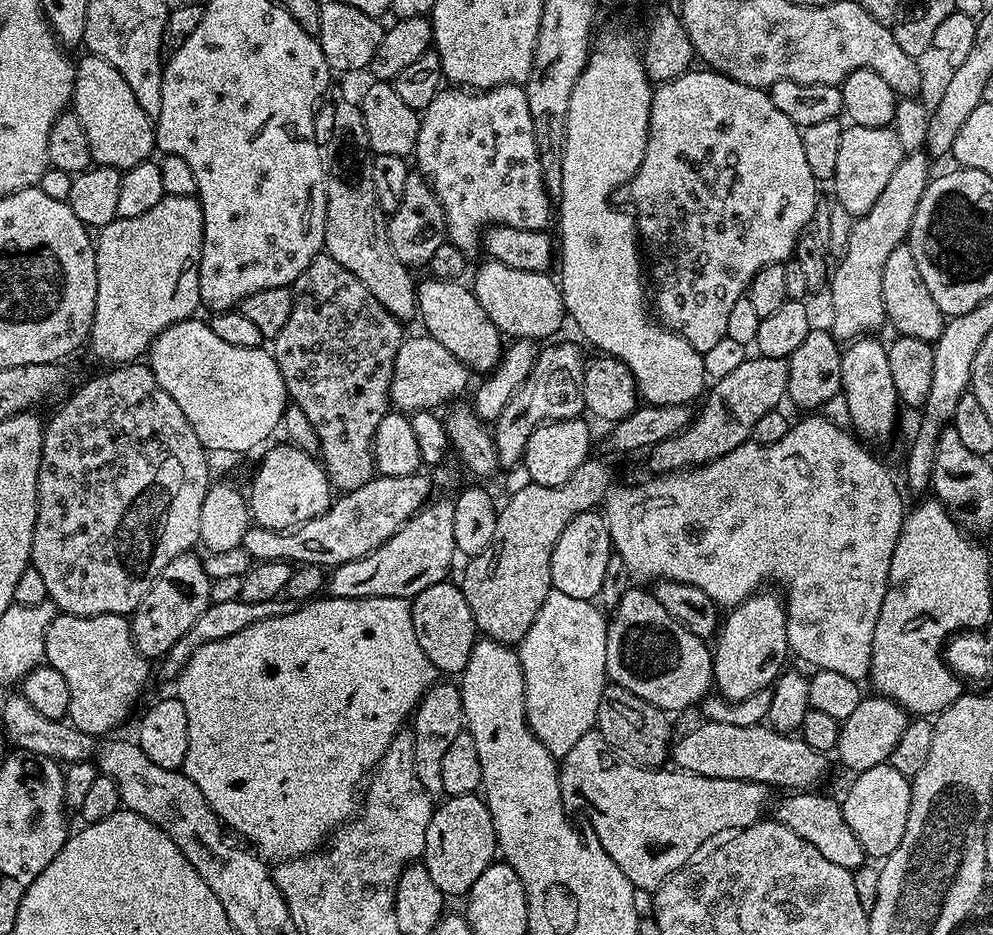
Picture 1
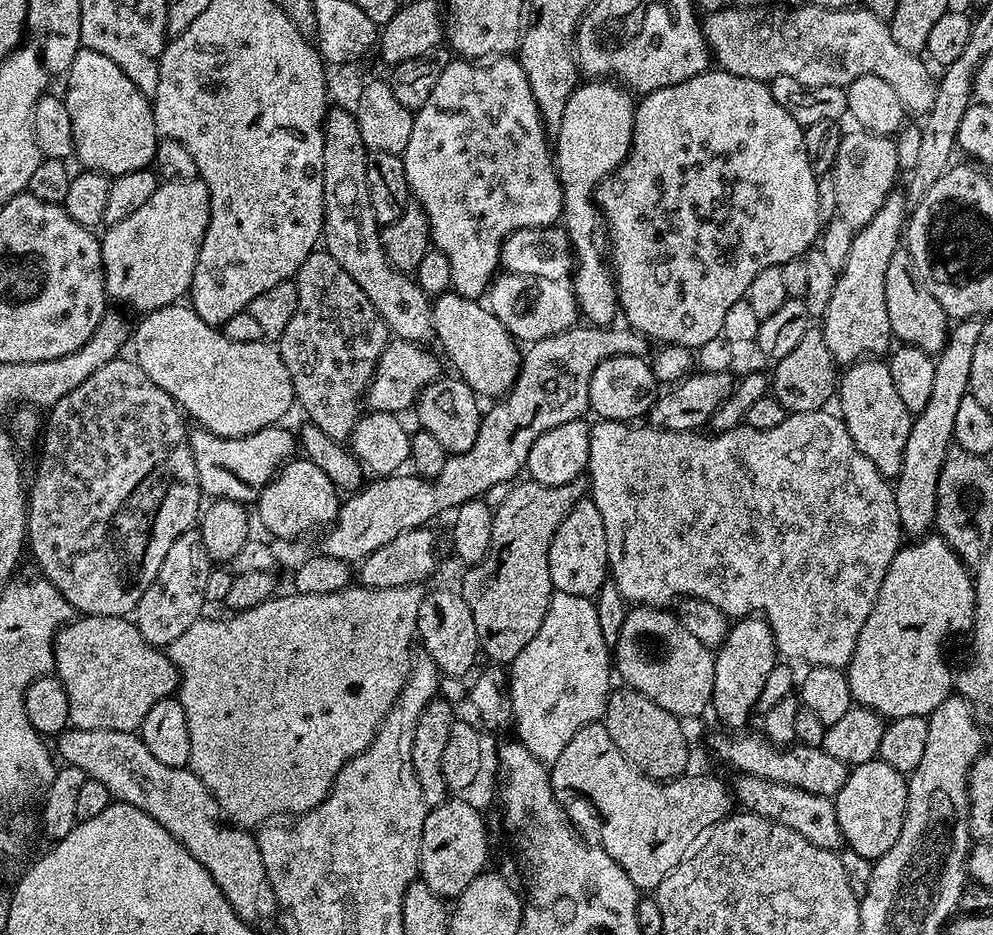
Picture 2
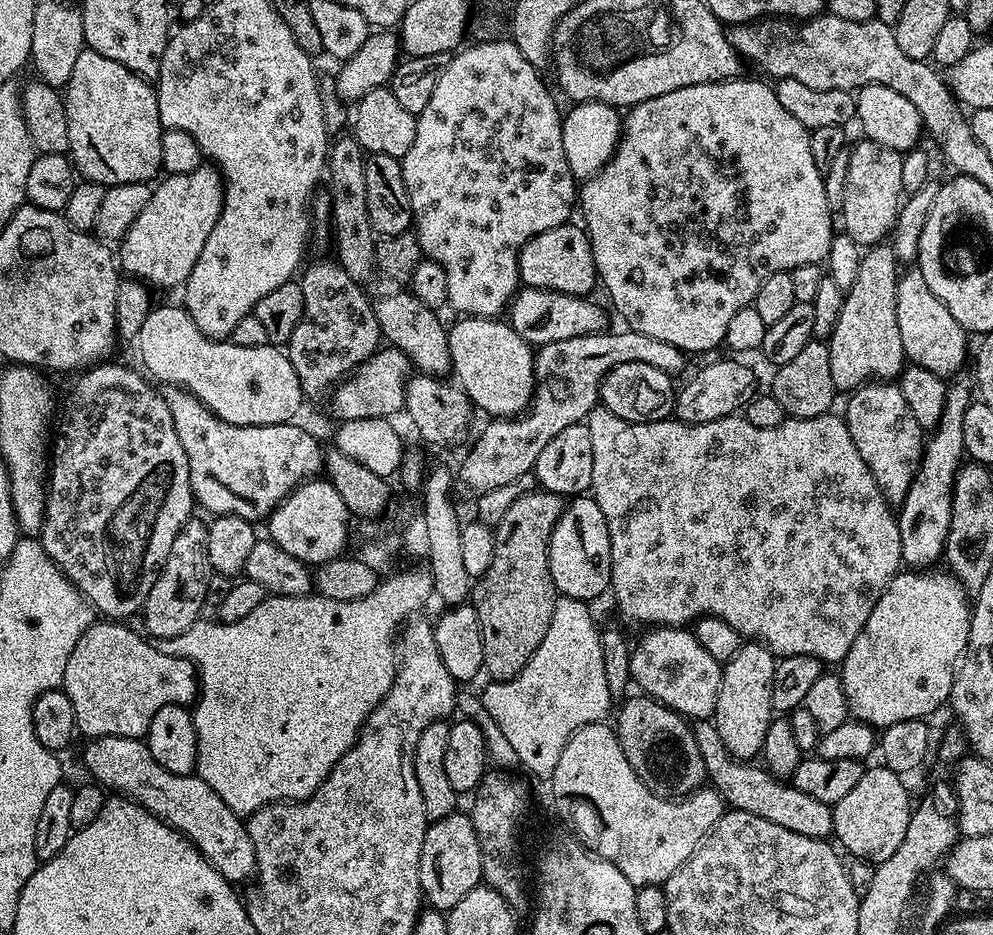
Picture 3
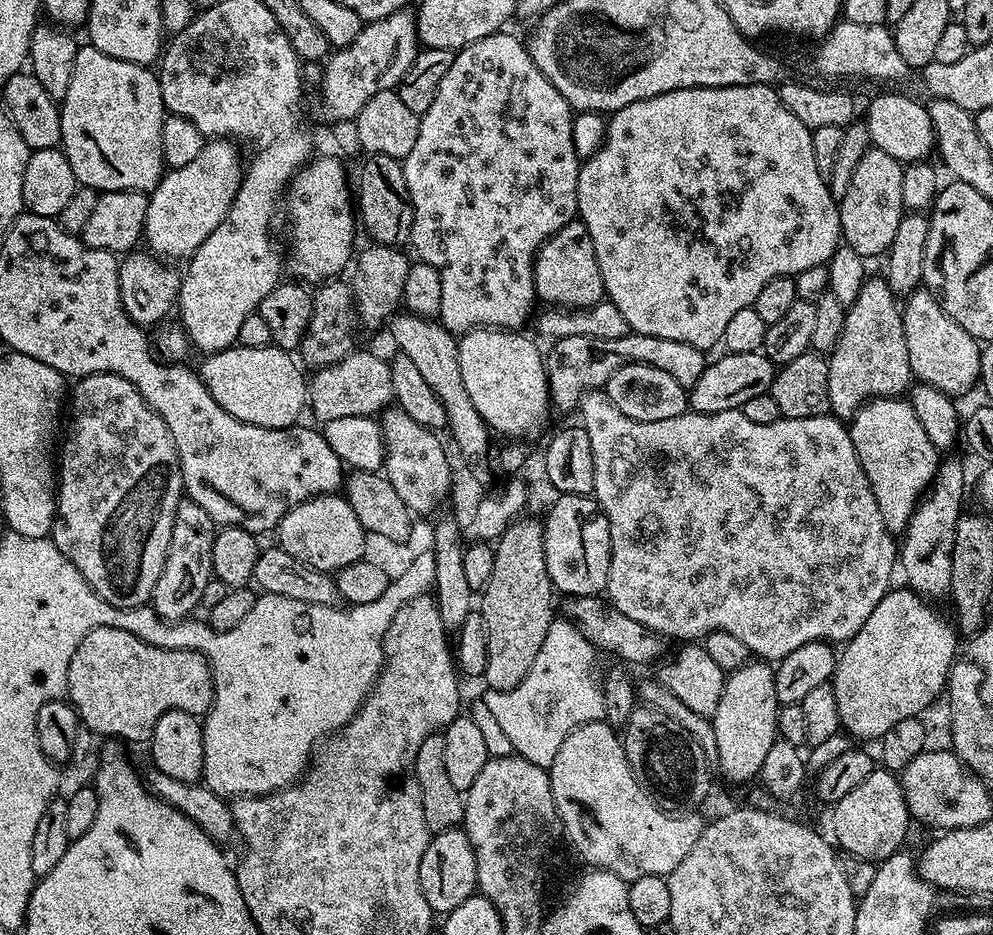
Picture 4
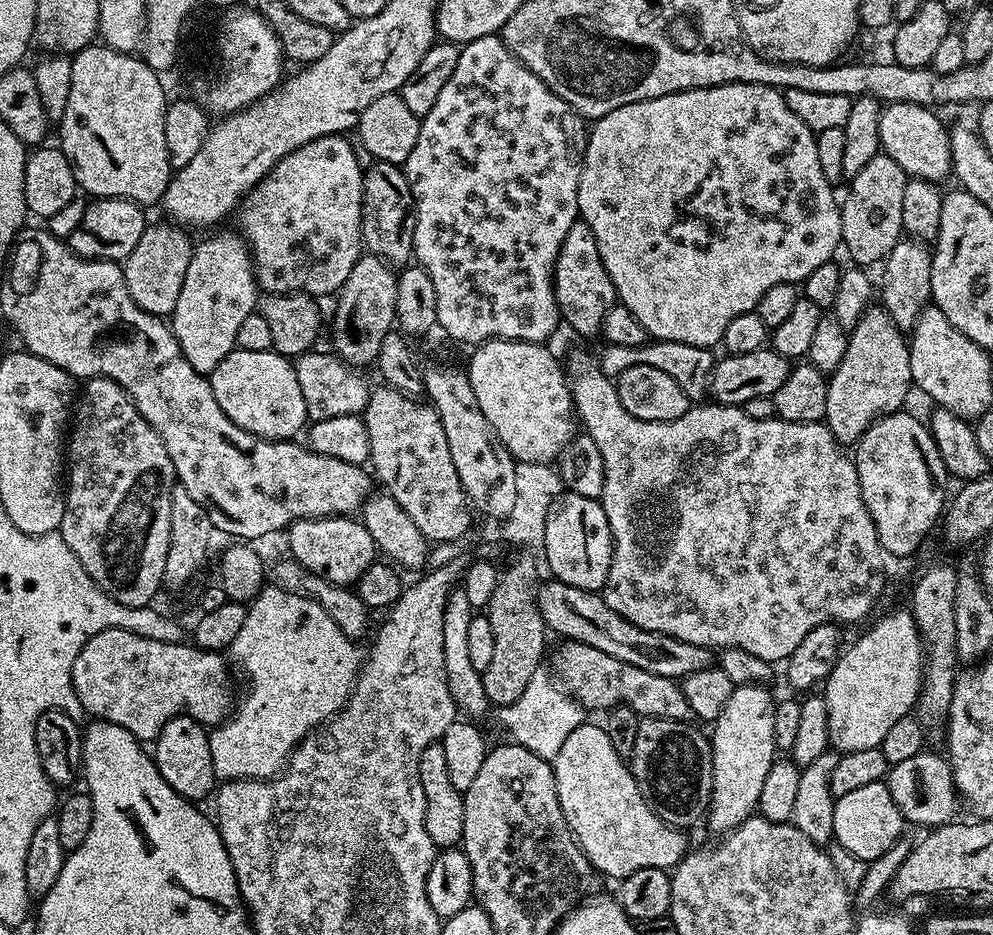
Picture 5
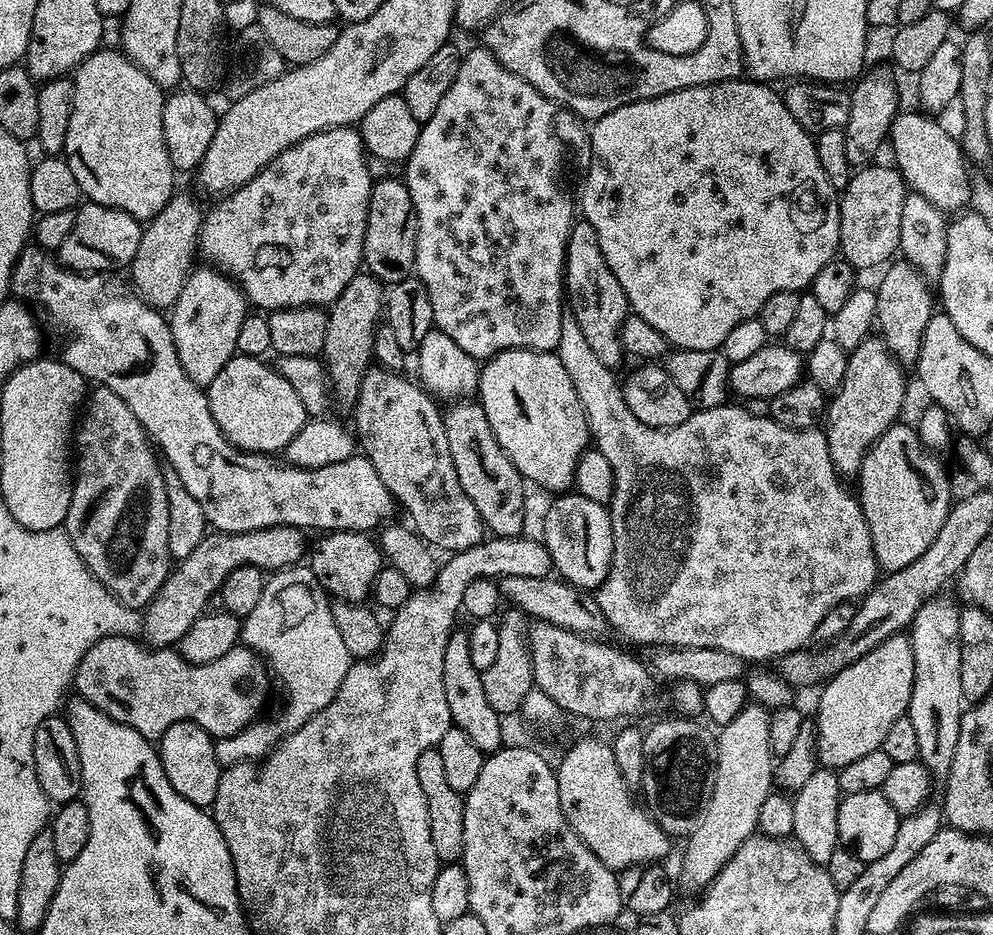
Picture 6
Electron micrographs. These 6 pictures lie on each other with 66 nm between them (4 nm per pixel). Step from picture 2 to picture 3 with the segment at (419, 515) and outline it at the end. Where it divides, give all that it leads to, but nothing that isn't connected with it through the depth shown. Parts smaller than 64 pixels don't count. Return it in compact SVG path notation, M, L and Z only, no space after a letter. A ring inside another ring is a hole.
M631 330L624 332L599 332L586 334L582 338L566 338L563 342L539 345L536 357L535 388L526 414L511 418L492 418L480 432L472 449L464 456L458 468L458 484L476 496L508 488L515 480L531 473L538 462L538 454L566 426L587 421L593 408L598 404L600 384L604 375L622 362L646 362L654 370L673 378L684 368L686 353L662 338L650 338L650 334L638 334Z

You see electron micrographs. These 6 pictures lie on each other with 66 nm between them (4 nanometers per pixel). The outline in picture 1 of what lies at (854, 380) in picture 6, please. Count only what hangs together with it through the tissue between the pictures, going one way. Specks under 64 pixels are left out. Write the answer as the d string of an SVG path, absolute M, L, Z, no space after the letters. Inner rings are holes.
M923 151L909 152L904 161L894 170L886 190L882 190L878 202L864 216L855 217L850 230L850 242L839 257L840 265L835 265L830 276L832 288L832 324L830 331L837 340L851 342L876 334L880 327L885 327L884 303L882 302L882 270L886 258L898 245L905 243L912 225L918 202L926 190L930 173L930 160Z

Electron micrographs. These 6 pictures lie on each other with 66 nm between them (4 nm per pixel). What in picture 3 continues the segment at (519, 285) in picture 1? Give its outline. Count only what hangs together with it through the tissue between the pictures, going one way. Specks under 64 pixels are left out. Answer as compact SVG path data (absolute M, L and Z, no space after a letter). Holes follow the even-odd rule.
M521 287L512 298L512 303L506 309L507 323L511 324L527 344L539 346L550 342L563 342L566 338L582 338L586 334L598 334L609 331L608 316L604 313L604 308L600 304L595 304L592 298L582 296L571 296L561 292L551 292L545 288Z

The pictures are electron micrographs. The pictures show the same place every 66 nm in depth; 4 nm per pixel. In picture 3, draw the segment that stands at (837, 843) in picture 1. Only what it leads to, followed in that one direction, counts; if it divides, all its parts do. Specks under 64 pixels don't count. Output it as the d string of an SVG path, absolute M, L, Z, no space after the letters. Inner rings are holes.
M711 719L691 721L694 742L698 742L698 750L702 753L704 775L707 783L716 789L729 809L758 814L758 818L766 818L766 822L775 822L777 826L786 826L786 830L794 830L794 834L806 834L806 838L828 840L833 835L832 805L818 802L818 798L810 798L810 794L802 794L791 782L773 776L767 768L755 763L735 759L726 750L722 742L722 734L718 734L715 723Z

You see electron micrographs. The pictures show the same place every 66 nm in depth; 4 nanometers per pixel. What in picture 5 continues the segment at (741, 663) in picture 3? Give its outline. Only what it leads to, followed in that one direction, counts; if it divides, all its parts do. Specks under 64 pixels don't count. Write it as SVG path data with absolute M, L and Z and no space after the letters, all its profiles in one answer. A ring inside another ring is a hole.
M737 684L730 694L730 702L722 706L722 714L711 725L710 743L712 746L712 803L706 813L706 825L712 832L727 834L737 828L743 820L757 811L762 782L770 771L773 760L777 759L778 749L774 742L774 710L777 701L772 700L769 689L762 684Z

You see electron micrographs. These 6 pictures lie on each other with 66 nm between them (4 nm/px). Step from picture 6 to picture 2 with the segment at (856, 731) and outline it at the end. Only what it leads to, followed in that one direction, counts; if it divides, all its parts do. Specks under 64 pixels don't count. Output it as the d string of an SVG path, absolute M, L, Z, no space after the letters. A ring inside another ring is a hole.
M930 534L917 542L905 543L897 552L894 562L890 562L890 570L886 570L882 590L878 592L878 602L874 604L874 610L859 635L859 646L846 669L853 701L889 721L911 716L931 716L954 692L954 672L948 669L940 647L947 636L955 632L967 633L973 627L975 611L973 573L943 536Z

